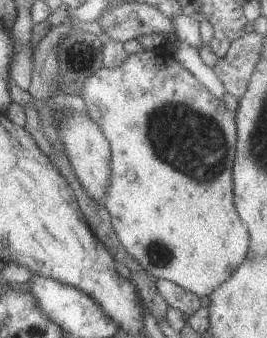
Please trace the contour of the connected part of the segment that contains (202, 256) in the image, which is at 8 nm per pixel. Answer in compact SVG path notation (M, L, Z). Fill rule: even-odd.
M168 44L156 49L144 49L132 53L128 61L120 67L102 67L94 75L90 75L82 87L81 98L88 109L88 115L104 130L113 149L113 181L106 196L105 206L111 213L113 226L118 232L124 247L141 263L141 266L158 279L170 280L200 297L210 297L211 293L226 283L234 271L246 261L250 251L250 233L244 225L242 217L238 217L238 209L234 205L234 161L236 161L236 145L238 145L238 127L236 114L231 112L226 103L216 99L188 69L184 69L174 59L174 47Z

